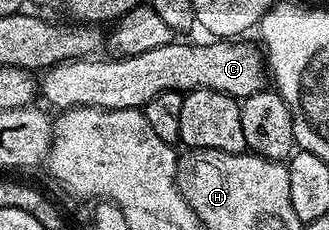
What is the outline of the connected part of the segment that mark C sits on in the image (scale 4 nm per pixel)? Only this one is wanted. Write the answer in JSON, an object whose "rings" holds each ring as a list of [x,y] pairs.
{"rings":[[[174,40],[167,43],[163,48],[151,48],[151,52],[139,52],[130,58],[116,57],[111,62],[93,62],[97,60],[70,60],[68,62],[60,62],[57,66],[50,66],[40,75],[39,78],[39,94],[43,99],[46,98],[51,105],[57,106],[58,111],[72,110],[75,106],[94,106],[95,108],[103,108],[104,110],[141,110],[148,102],[155,100],[155,96],[159,96],[163,92],[171,92],[172,90],[180,90],[188,92],[191,90],[214,90],[215,92],[223,92],[229,94],[232,98],[244,100],[250,98],[258,90],[266,89],[267,86],[267,59],[260,45],[245,42],[249,40],[209,40],[206,46],[192,46],[189,42],[180,42]]]}

